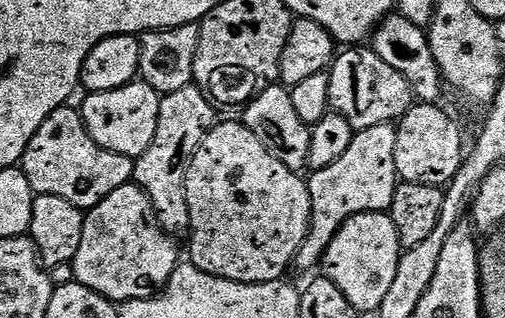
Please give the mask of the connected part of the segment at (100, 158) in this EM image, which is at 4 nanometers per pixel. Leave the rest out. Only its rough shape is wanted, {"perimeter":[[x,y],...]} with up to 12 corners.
{"perimeter":[[76,107],[55,109],[24,152],[33,194],[85,211],[134,177]]}

